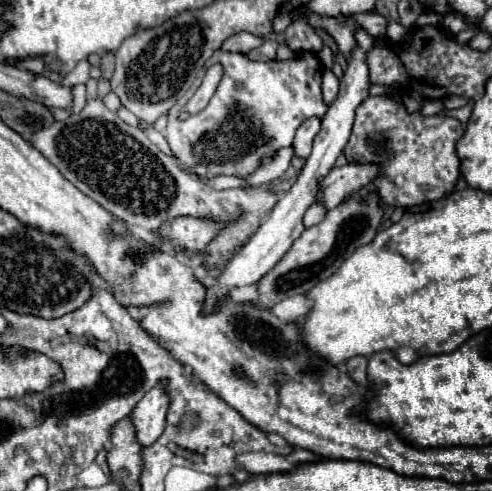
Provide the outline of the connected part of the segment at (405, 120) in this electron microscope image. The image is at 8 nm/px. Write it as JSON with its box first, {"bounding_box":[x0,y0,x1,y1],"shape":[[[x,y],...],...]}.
{"bounding_box":[344,96,464,208],"shape":[[[368,96],[356,110],[356,120],[354,128],[350,134],[350,140],[344,148],[344,154],[350,162],[376,162],[382,166],[382,174],[366,188],[360,190],[360,196],[366,196],[368,190],[376,188],[380,192],[382,204],[386,206],[400,206],[400,208],[412,208],[424,202],[434,202],[450,194],[462,176],[460,170],[460,158],[456,154],[456,142],[464,136],[464,126],[456,118],[440,118],[440,116],[430,116],[424,118],[418,112],[408,114],[406,108],[390,98],[382,96]]]}

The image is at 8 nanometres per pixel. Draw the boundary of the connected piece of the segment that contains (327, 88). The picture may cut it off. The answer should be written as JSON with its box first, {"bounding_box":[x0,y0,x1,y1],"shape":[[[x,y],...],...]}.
{"bounding_box":[322,68,340,104],"shape":[[[330,68],[324,70],[324,78],[322,78],[322,94],[324,94],[324,102],[332,104],[336,94],[338,94],[338,84],[340,80],[334,76],[334,72]]]}

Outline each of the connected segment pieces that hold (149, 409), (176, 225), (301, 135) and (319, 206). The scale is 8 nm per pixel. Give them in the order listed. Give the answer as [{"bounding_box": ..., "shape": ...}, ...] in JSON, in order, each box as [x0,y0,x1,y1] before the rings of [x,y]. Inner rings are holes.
[{"bounding_box":[130,382,168,448],"shape":[[[160,382],[152,388],[132,410],[130,420],[134,424],[136,442],[142,448],[152,446],[158,436],[164,432],[164,420],[168,410],[168,396],[166,396],[166,382]]]},{"bounding_box":[154,218,224,252],"shape":[[[174,218],[162,226],[158,234],[154,234],[154,248],[166,252],[178,252],[176,248],[188,250],[202,250],[222,228],[224,224],[214,220],[200,220],[200,218]]]},{"bounding_box":[294,118,322,158],"shape":[[[320,118],[306,120],[306,122],[298,128],[296,138],[294,138],[294,152],[296,152],[296,156],[302,156],[302,158],[308,158],[308,156],[310,156],[314,136],[320,132],[320,122],[322,122]]]},{"bounding_box":[304,202,328,228],"shape":[[[314,202],[314,204],[308,208],[308,212],[304,214],[304,226],[310,228],[310,226],[322,222],[324,216],[326,216],[326,212],[328,212],[328,208],[326,208],[322,202]]]}]

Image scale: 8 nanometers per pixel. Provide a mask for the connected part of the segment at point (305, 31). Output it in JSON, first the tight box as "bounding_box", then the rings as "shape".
{"bounding_box":[284,20,322,54],"shape":[[[304,20],[300,22],[292,22],[286,30],[284,30],[284,38],[288,42],[288,46],[296,52],[310,52],[310,54],[318,54],[322,50],[322,40],[316,34],[316,30],[312,26],[308,26]]]}

